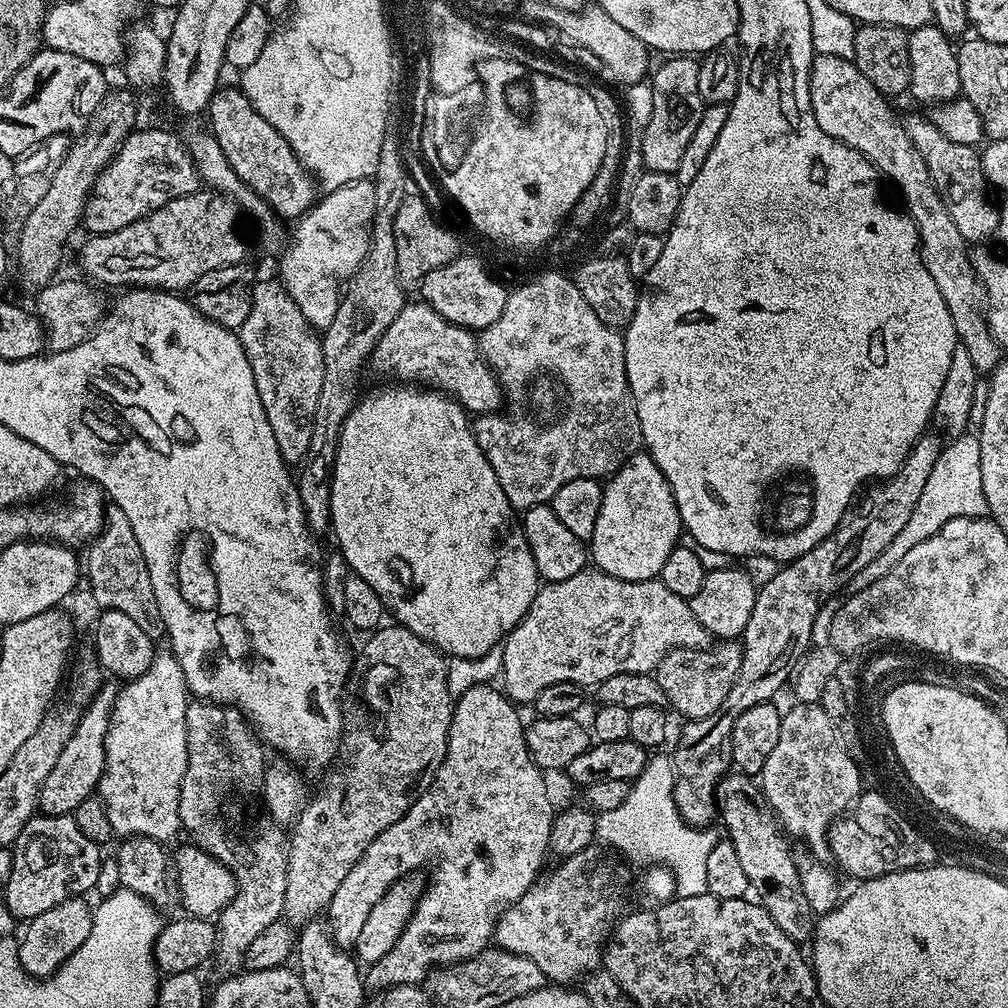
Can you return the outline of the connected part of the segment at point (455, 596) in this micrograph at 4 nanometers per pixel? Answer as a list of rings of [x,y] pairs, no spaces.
[[[400,386],[404,388],[380,388],[369,396],[361,395],[348,413],[342,434],[338,438],[338,454],[334,458],[332,476],[340,476],[340,488],[344,488],[344,504],[340,508],[352,508],[352,561],[349,569],[358,577],[366,578],[370,586],[382,598],[385,609],[394,615],[395,623],[418,634],[427,644],[432,644],[449,657],[474,658],[497,647],[509,632],[515,630],[518,622],[530,610],[528,600],[528,556],[530,546],[524,537],[517,509],[510,506],[502,486],[472,433],[469,413],[464,405],[446,392],[433,390],[428,386]]]

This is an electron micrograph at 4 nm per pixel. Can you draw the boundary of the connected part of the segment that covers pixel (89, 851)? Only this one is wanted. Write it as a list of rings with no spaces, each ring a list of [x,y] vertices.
[[[37,814],[28,821],[14,845],[15,859],[10,878],[3,885],[3,907],[9,908],[17,921],[27,922],[54,910],[58,902],[83,897],[100,880],[101,845],[90,842],[78,830],[75,815],[46,816]]]

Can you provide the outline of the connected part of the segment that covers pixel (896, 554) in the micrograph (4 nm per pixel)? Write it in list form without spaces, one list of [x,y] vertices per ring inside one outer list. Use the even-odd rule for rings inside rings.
[[[965,432],[958,437],[953,437],[940,452],[936,459],[934,469],[931,470],[926,484],[922,488],[921,497],[918,498],[917,506],[910,514],[910,519],[902,526],[901,533],[890,542],[890,545],[868,562],[862,570],[854,574],[854,578],[848,580],[844,590],[847,595],[861,592],[867,586],[878,582],[879,578],[885,577],[902,560],[903,555],[910,549],[918,546],[927,538],[933,537],[938,530],[942,529],[946,522],[958,517],[985,517],[988,513],[985,490],[982,485],[981,468],[981,442],[979,435],[972,432]]]

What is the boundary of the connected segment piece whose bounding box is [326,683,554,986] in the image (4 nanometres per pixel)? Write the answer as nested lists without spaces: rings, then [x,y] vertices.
[[[491,683],[470,686],[470,690],[455,697],[446,754],[436,775],[408,807],[406,814],[366,846],[362,858],[354,862],[354,870],[346,874],[342,886],[334,890],[334,898],[326,905],[326,920],[335,933],[355,933],[394,881],[407,877],[411,868],[422,867],[428,856],[440,856],[440,865],[433,870],[432,881],[421,891],[416,909],[402,934],[386,956],[367,969],[369,985],[420,984],[427,981],[434,966],[459,966],[463,960],[474,958],[489,947],[493,939],[498,909],[513,904],[526,894],[541,875],[544,855],[550,852],[554,807],[548,797],[545,773],[534,762],[526,746],[526,724],[516,713],[517,705],[499,687],[492,687],[496,686]]]

